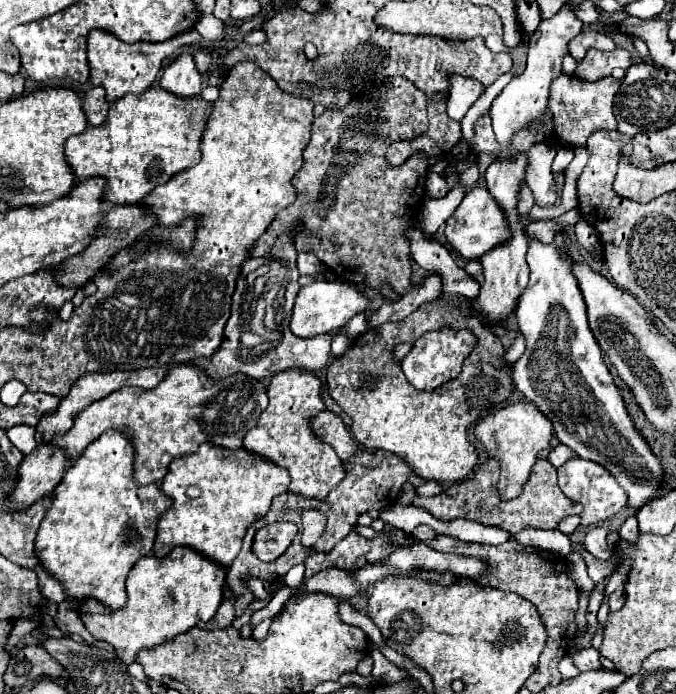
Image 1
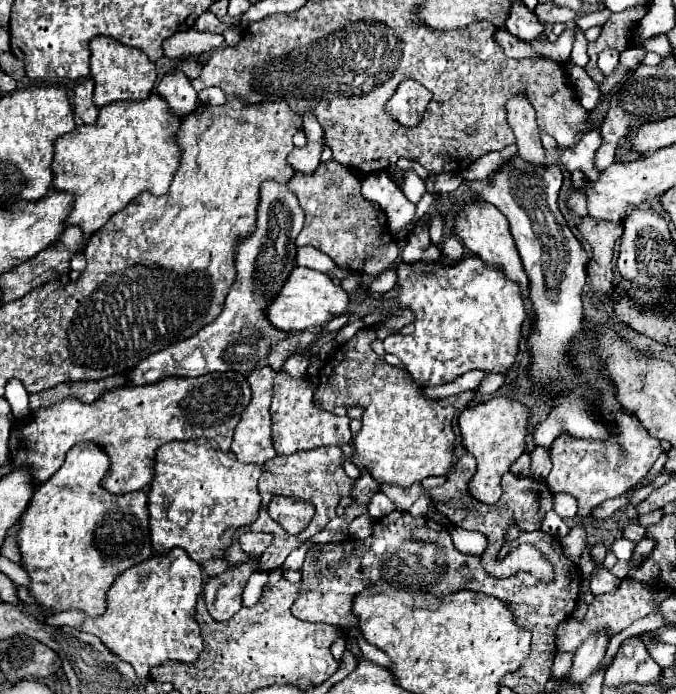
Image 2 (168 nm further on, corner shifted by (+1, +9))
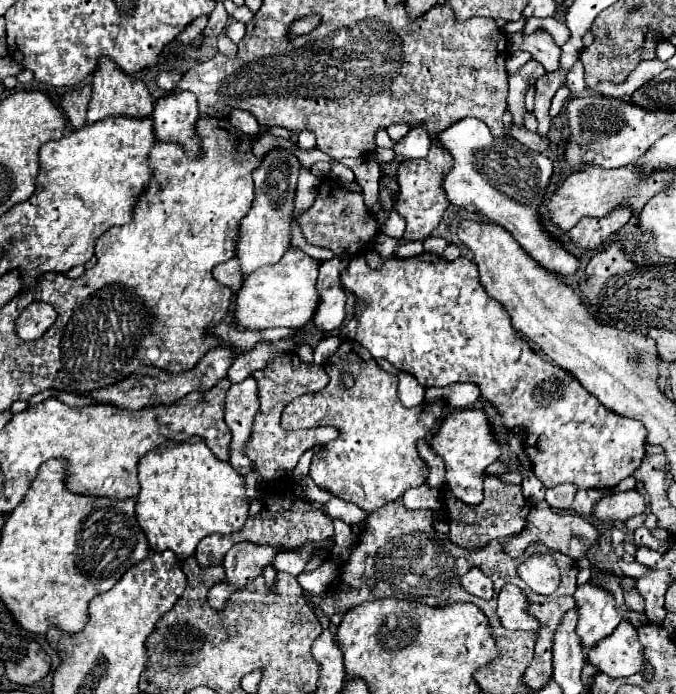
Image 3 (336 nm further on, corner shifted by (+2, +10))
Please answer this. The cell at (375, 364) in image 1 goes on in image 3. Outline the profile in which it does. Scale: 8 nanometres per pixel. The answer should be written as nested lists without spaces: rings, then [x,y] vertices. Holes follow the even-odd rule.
[[[343,340],[339,350],[325,362],[325,370],[329,374],[329,384],[315,394],[303,394],[297,400],[293,400],[285,412],[283,412],[283,424],[289,430],[299,430],[299,428],[315,428],[315,426],[335,426],[341,436],[335,442],[329,442],[327,448],[323,448],[321,454],[313,456],[309,476],[315,480],[317,486],[323,490],[333,492],[335,496],[357,504],[359,508],[367,512],[375,512],[383,504],[397,500],[405,490],[421,486],[427,476],[429,476],[429,466],[421,460],[417,452],[417,442],[425,440],[433,426],[443,420],[447,402],[445,400],[435,400],[427,402],[415,408],[405,408],[397,396],[397,376],[385,372],[383,368],[377,366],[373,356],[357,342],[357,340]],[[343,374],[351,374],[355,378],[355,384],[351,388],[341,386]]]

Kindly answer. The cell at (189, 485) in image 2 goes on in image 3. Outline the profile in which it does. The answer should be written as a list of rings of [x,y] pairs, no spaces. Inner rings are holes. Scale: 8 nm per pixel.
[[[169,440],[169,442],[161,444],[161,446],[153,448],[151,452],[147,452],[147,454],[139,460],[139,484],[141,484],[141,492],[139,492],[139,496],[137,496],[135,512],[137,512],[137,522],[139,522],[139,526],[143,528],[147,540],[149,540],[151,550],[153,550],[153,552],[171,550],[171,552],[177,554],[177,558],[179,558],[181,562],[195,554],[197,544],[199,544],[205,536],[209,536],[209,534],[233,534],[233,532],[237,532],[237,530],[243,528],[243,524],[245,524],[245,520],[247,520],[247,516],[249,516],[249,504],[251,504],[251,502],[249,502],[249,498],[245,496],[245,478],[241,478],[241,476],[231,468],[229,462],[219,460],[219,458],[209,450],[209,446],[205,444],[205,440],[199,440],[199,442],[173,442],[173,440]]]

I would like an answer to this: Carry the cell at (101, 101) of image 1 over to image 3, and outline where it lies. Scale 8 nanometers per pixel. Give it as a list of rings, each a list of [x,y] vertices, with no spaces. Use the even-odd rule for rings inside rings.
[[[87,84],[65,92],[61,98],[61,108],[65,110],[65,116],[75,130],[83,128],[87,122],[85,112],[87,112],[89,98],[91,98],[91,86],[87,86]]]

